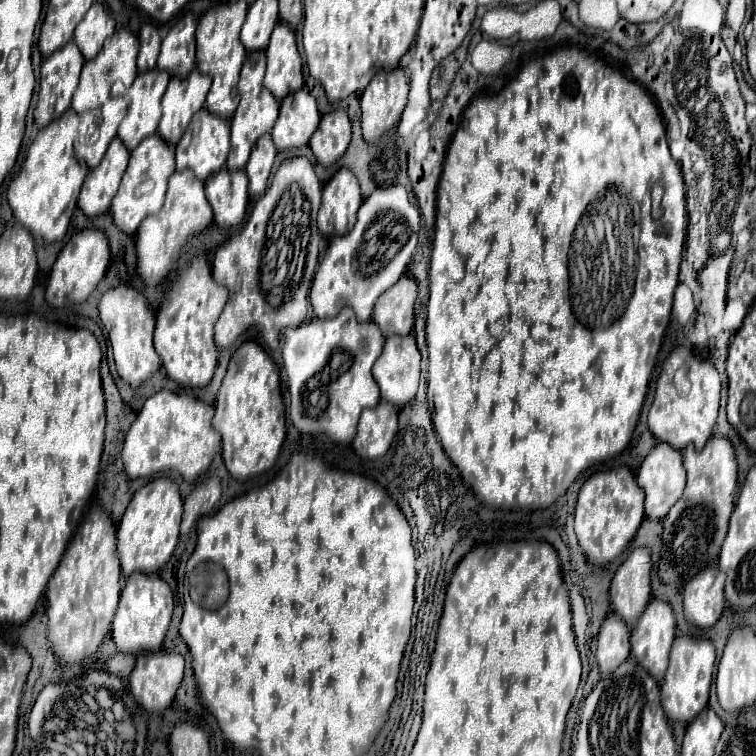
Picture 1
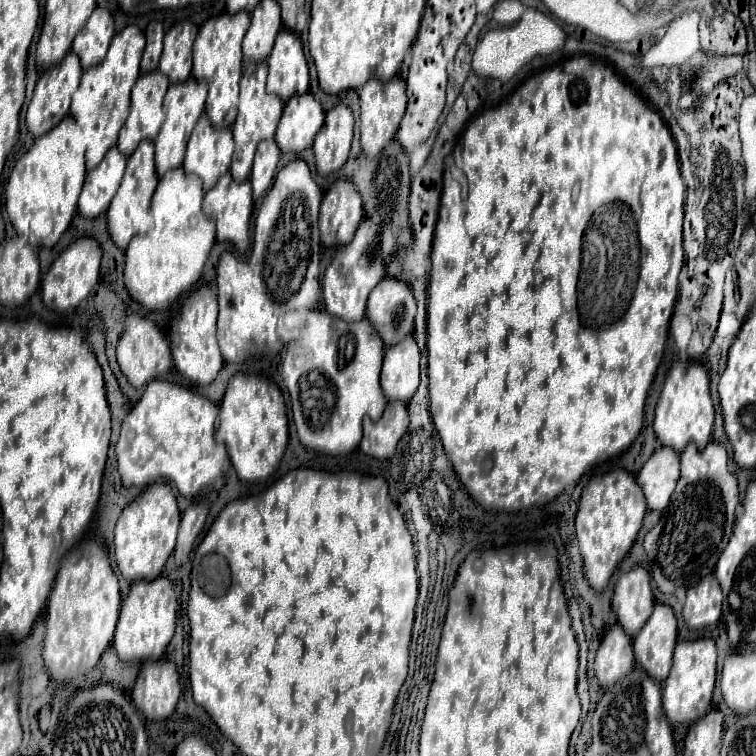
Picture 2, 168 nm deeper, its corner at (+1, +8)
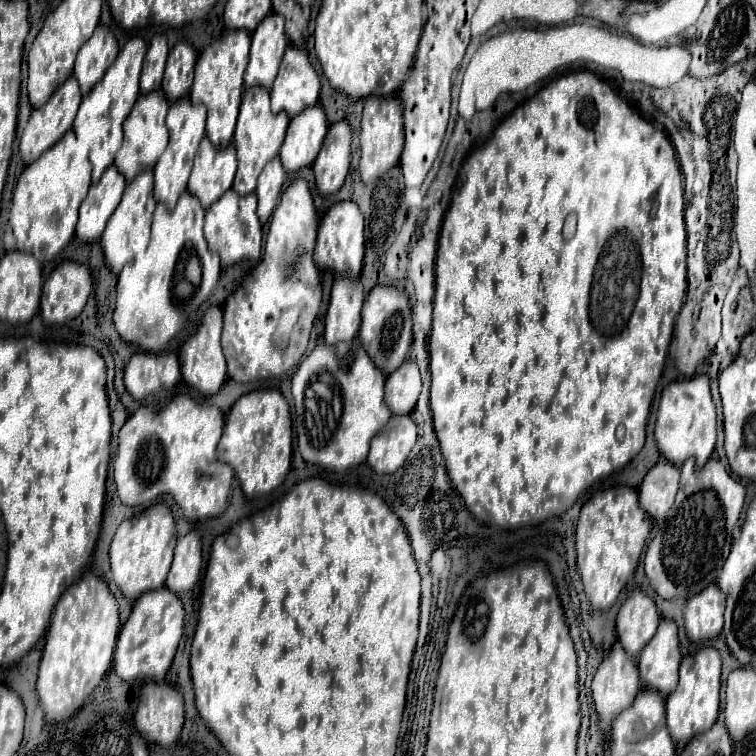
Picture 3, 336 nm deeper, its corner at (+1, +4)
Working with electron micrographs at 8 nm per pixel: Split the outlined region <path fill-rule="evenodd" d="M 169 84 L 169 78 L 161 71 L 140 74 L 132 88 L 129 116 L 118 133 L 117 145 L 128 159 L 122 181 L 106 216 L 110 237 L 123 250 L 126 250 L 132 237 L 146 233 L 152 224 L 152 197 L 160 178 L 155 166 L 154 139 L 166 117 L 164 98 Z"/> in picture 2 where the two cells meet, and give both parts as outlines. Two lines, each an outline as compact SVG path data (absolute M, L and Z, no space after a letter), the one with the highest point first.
M158 70L140 74L138 77L131 92L129 116L118 133L117 145L126 157L129 158L141 141L145 139L154 141L157 138L166 117L164 98L169 84L169 78Z
M145 139L130 154L122 181L106 211L110 237L123 250L126 250L132 237L137 234L146 233L146 230L149 230L152 224L152 197L155 194L155 188L160 178L155 166L154 151L154 141Z

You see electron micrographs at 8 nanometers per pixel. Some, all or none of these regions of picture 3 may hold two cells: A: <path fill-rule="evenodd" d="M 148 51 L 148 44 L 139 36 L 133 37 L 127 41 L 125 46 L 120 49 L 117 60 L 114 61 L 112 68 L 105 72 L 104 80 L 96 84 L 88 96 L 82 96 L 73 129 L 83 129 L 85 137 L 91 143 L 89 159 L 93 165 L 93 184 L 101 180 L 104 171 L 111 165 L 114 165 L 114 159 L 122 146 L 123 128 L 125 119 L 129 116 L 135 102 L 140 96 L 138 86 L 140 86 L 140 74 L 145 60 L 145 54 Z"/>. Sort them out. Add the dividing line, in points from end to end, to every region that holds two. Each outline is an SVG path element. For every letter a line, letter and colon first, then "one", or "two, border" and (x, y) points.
A: one

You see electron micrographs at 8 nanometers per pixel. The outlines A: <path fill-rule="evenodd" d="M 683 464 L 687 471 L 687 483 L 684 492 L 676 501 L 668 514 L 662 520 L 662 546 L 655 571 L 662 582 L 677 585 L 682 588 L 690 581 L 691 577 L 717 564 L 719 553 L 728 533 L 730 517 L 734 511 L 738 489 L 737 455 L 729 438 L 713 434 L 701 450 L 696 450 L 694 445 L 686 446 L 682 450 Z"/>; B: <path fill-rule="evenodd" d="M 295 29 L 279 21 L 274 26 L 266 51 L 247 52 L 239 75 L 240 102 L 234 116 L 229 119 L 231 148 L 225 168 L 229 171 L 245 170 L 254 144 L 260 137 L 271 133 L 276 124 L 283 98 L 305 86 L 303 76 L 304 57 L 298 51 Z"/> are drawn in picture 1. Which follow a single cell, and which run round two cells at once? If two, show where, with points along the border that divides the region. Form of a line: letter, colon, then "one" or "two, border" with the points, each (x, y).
A: one
B: two, border (265, 51), (266, 68), (264, 70), (262, 86), (280, 102)

